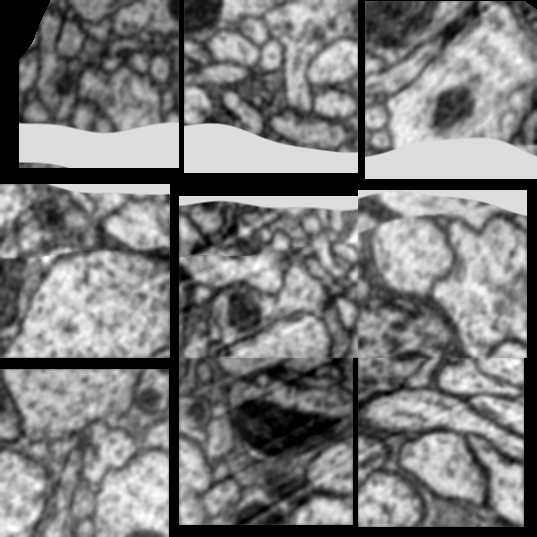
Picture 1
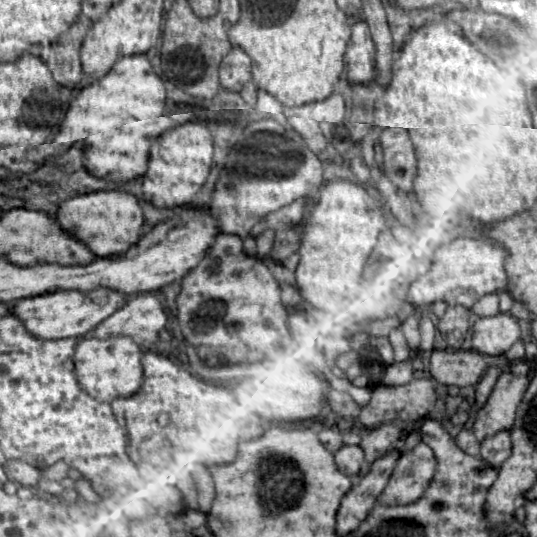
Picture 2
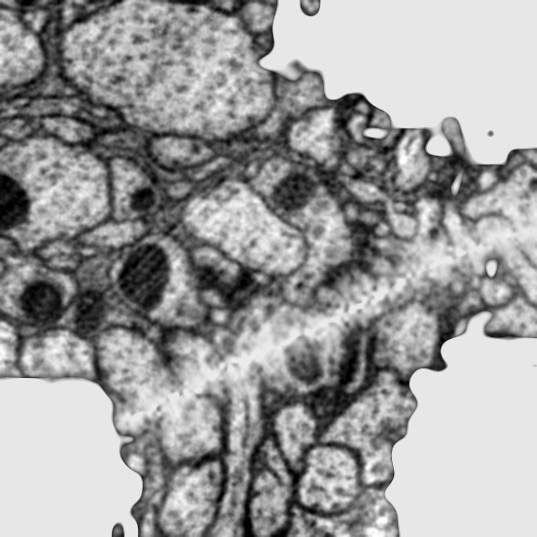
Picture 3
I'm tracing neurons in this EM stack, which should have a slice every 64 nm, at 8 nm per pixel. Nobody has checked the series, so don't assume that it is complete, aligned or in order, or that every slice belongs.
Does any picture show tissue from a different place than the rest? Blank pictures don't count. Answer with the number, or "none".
none

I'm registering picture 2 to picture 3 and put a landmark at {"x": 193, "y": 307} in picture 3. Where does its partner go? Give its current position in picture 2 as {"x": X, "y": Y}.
{"x": 251, "y": 210}

